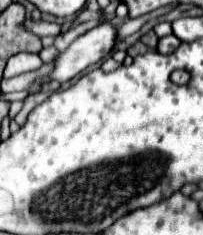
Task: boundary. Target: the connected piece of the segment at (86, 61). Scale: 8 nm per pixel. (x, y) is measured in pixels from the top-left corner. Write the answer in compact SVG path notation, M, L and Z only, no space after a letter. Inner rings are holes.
M100 23L94 29L86 31L64 53L60 53L52 61L54 69L50 75L36 79L28 87L28 95L40 93L42 87L50 81L66 83L66 81L78 77L84 69L98 63L100 59L104 59L114 49L114 39L116 39L116 31L110 23Z

